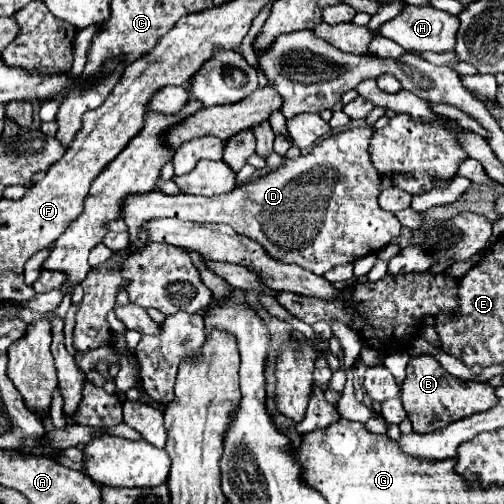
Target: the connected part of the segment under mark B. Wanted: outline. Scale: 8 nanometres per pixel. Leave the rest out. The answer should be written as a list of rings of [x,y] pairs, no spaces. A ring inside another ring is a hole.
[[[428,354],[410,358],[408,368],[406,368],[406,378],[400,388],[402,388],[400,398],[402,398],[404,410],[414,426],[414,432],[418,434],[428,434],[460,418],[486,412],[498,402],[492,386],[488,386],[486,382],[466,382],[466,390],[464,390],[464,380],[448,374],[440,366],[440,362]]]

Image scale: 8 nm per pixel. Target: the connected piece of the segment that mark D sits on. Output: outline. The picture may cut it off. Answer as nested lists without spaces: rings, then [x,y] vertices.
[[[362,126],[356,130],[342,130],[338,134],[328,136],[320,144],[316,144],[310,154],[302,154],[296,160],[286,160],[278,170],[268,172],[260,178],[252,178],[246,184],[236,186],[228,194],[220,196],[190,196],[190,194],[178,194],[178,196],[166,196],[162,192],[148,192],[148,194],[136,194],[128,196],[122,206],[122,220],[126,222],[130,234],[129,243],[136,251],[142,250],[146,243],[142,243],[138,237],[139,228],[154,218],[180,218],[188,222],[216,222],[216,224],[228,224],[238,234],[248,236],[256,240],[274,260],[280,260],[284,264],[298,264],[314,274],[324,274],[332,270],[338,264],[352,264],[358,258],[378,252],[386,244],[390,244],[394,238],[400,236],[400,222],[392,212],[386,212],[378,206],[378,194],[382,190],[382,180],[376,168],[372,166],[368,158],[368,146],[370,138],[374,134],[372,126]]]

